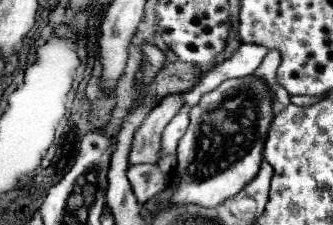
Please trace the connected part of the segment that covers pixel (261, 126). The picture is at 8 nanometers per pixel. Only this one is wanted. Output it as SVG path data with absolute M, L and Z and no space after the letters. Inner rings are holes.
M252 75L228 79L206 93L202 101L190 109L190 127L178 141L176 171L180 175L180 185L172 201L212 207L220 205L224 197L238 193L260 169L272 117L272 93Z

